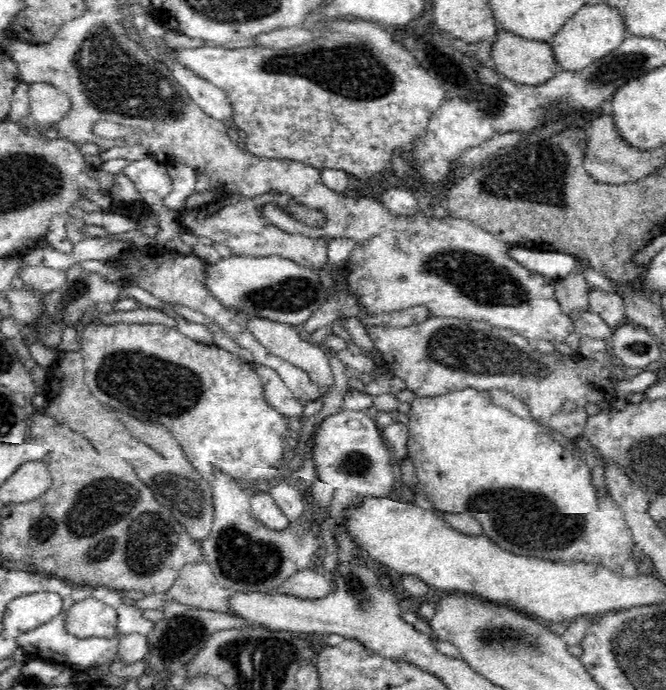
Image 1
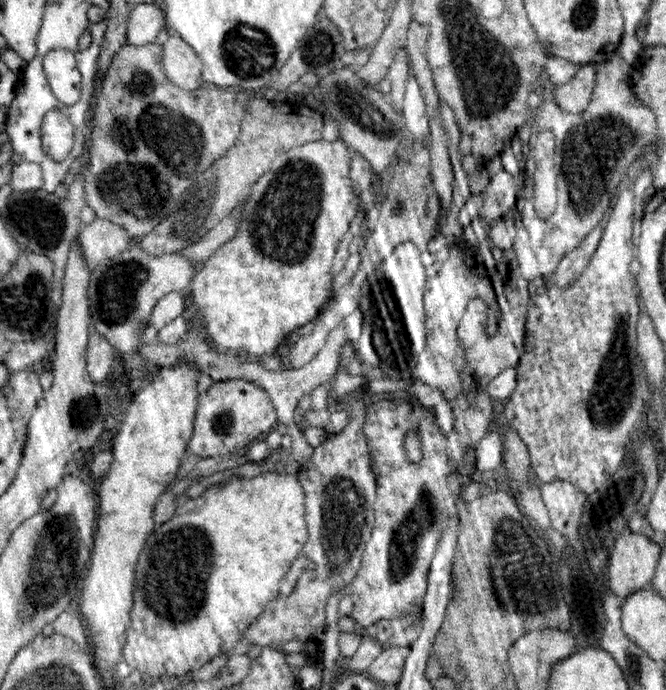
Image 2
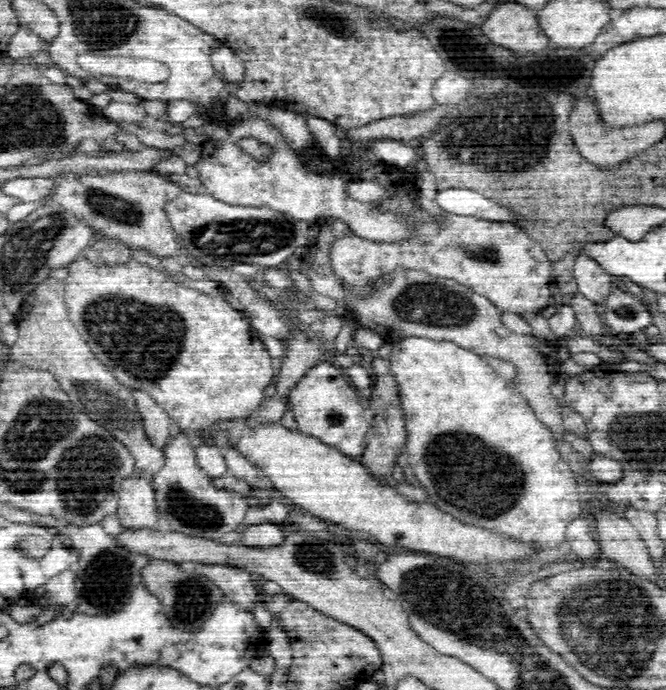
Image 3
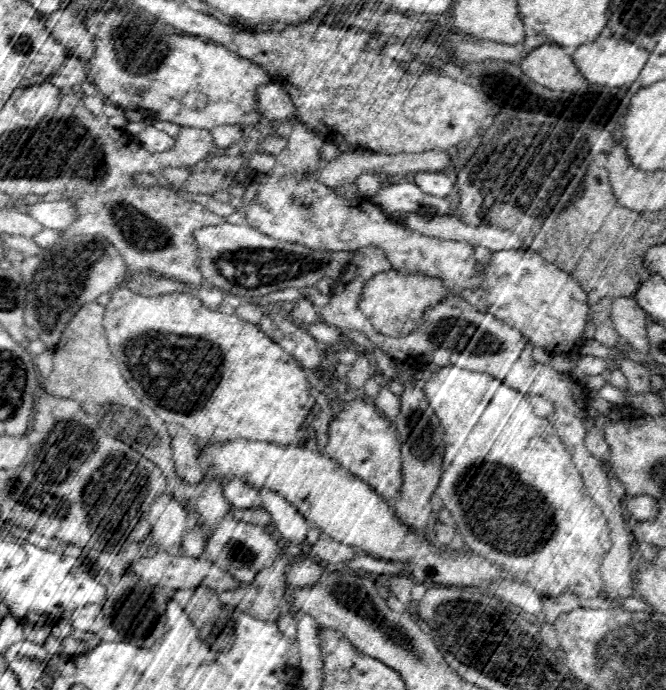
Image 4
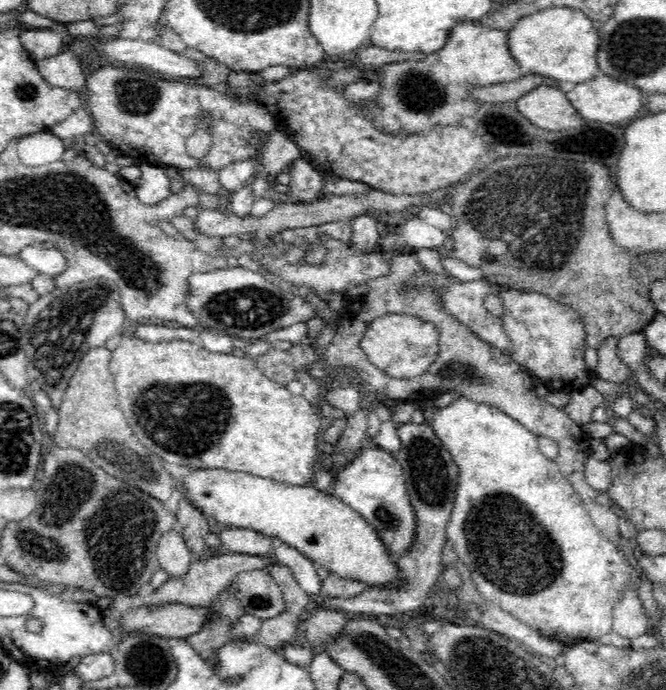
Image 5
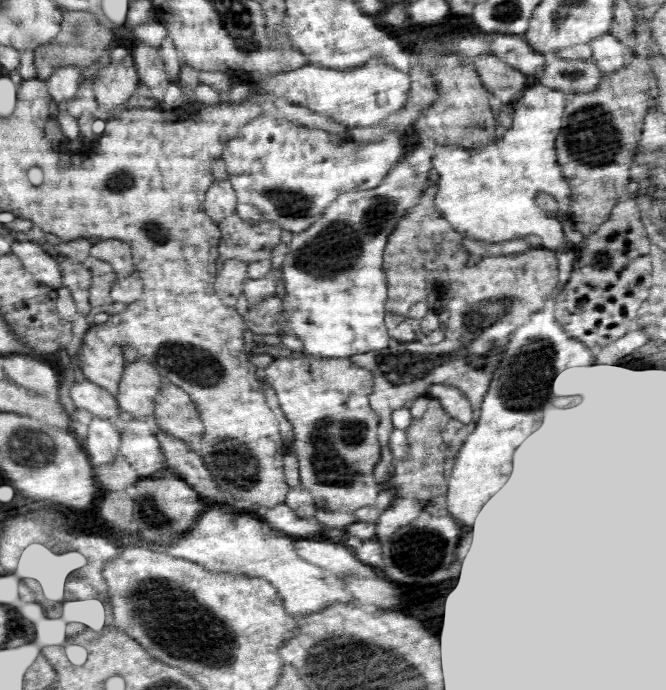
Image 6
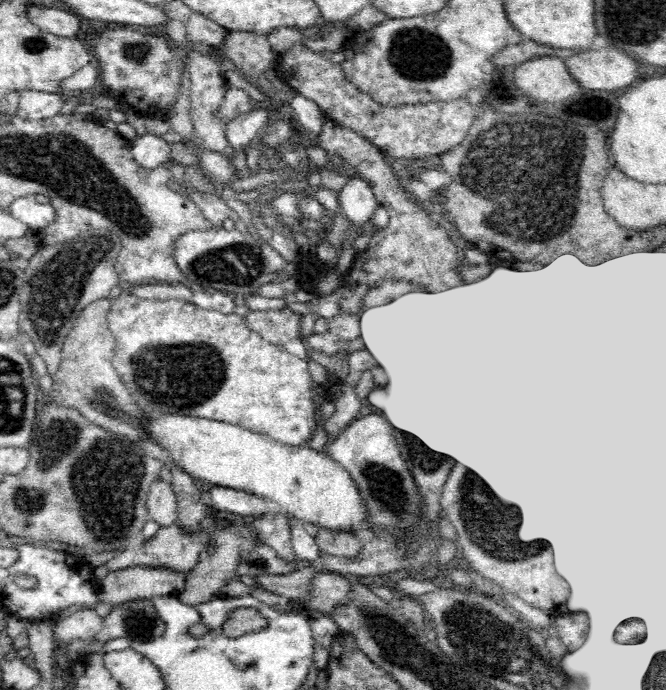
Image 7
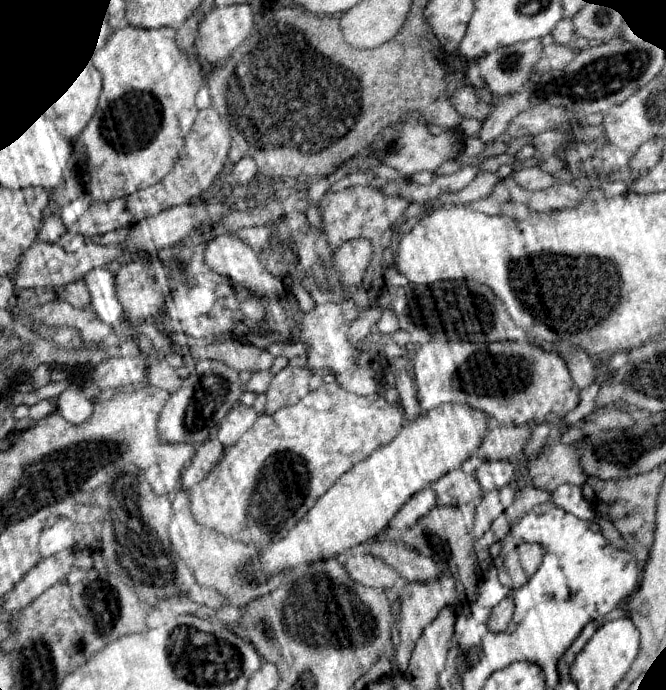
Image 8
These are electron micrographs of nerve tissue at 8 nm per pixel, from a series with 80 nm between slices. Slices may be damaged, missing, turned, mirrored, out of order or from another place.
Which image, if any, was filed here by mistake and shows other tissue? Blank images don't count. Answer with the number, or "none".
6

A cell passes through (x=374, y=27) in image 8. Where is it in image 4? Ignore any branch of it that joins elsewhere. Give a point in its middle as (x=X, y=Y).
(x=639, y=191)

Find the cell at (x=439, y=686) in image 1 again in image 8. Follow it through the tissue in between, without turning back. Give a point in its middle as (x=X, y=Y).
(x=630, y=502)

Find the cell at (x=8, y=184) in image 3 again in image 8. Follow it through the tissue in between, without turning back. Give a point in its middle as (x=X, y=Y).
(x=61, y=535)

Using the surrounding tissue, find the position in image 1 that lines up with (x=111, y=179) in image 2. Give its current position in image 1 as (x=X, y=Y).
(x=136, y=567)

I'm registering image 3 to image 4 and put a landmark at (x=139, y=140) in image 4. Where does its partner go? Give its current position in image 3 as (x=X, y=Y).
(x=100, y=113)

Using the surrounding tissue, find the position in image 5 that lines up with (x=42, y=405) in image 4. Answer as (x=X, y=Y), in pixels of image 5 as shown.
(x=48, y=451)

